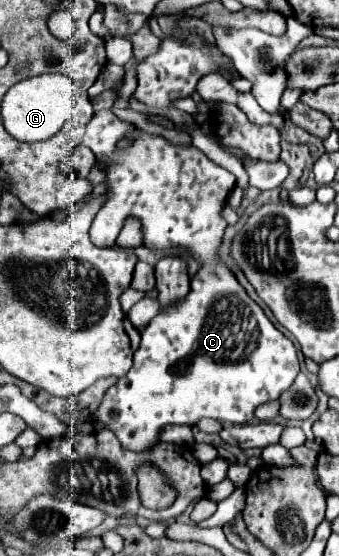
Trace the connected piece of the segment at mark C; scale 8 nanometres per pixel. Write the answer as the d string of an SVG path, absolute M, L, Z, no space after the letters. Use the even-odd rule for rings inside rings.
M111 111L95 113L85 129L83 145L95 153L107 175L107 201L95 215L89 231L91 241L97 247L113 247L125 221L129 217L137 217L141 221L143 247L151 251L183 247L201 263L201 269L191 279L189 295L171 307L165 317L155 317L147 325L141 333L141 345L133 355L133 367L127 377L109 387L103 403L89 421L105 423L117 439L133 451L153 447L157 443L159 429L167 423L195 425L203 417L235 425L251 423L259 405L277 401L279 395L293 385L293 379L299 373L299 359L295 345L267 319L263 309L241 287L233 271L219 261L219 247L227 227L221 211L235 187L233 173L213 163L195 145L173 145L163 135L147 133L129 121L121 121ZM123 139L127 139L127 145L117 147Z

